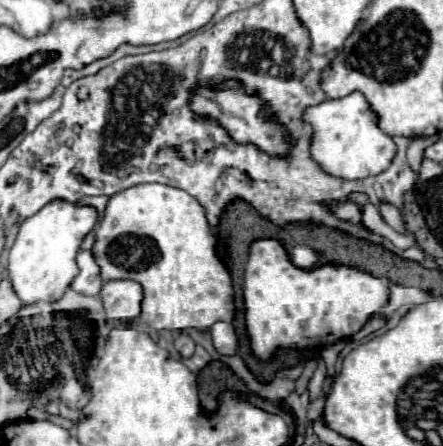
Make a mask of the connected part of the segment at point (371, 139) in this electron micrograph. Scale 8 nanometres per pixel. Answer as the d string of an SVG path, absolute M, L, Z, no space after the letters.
M352 93L342 99L326 99L318 105L306 107L302 121L312 127L310 157L322 167L324 173L332 177L352 181L378 175L380 171L388 169L392 155L396 155L392 137L380 131L370 105L360 93Z

